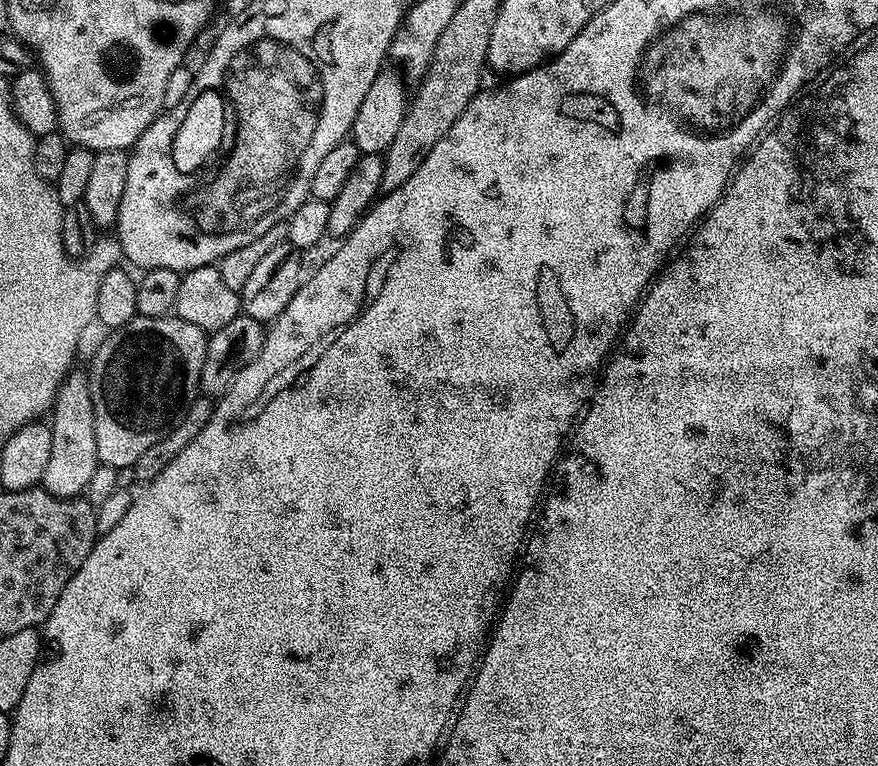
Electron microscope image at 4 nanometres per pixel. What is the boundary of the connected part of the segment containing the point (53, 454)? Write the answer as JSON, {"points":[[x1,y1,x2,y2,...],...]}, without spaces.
{"points":[[73,371,62,382,52,404,50,427,50,463,46,465,42,486,60,500,71,500,87,493,90,478,94,478,94,470,100,463,98,442,94,442,94,402,85,373]]}

